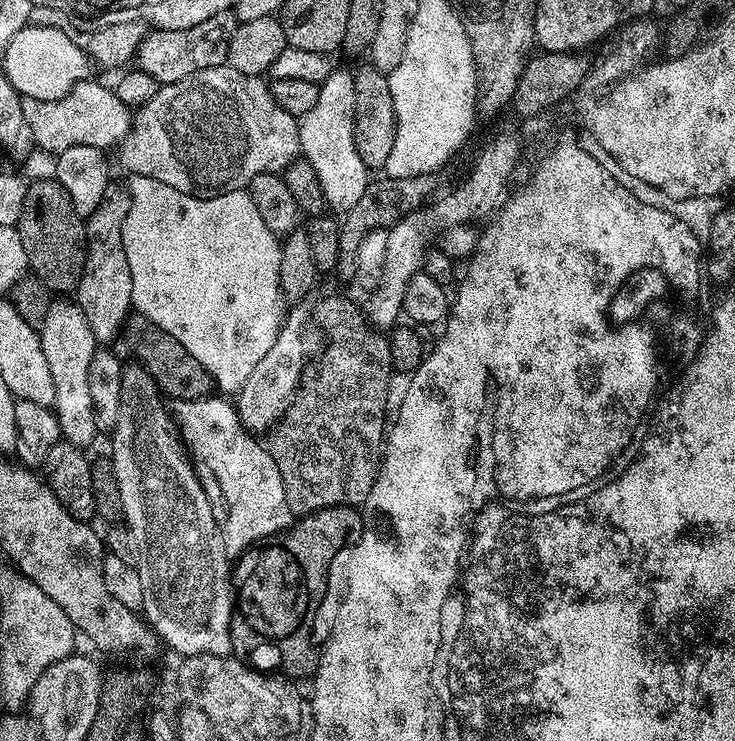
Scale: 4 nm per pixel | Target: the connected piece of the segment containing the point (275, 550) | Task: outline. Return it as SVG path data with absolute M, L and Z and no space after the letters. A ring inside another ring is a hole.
M281 532L275 536L267 536L247 549L235 561L234 576L238 581L238 591L234 596L234 608L237 621L248 627L249 636L244 640L244 648L248 651L247 659L253 668L269 674L288 672L292 668L292 660L288 657L291 650L296 656L308 656L312 652L312 627L316 624L316 611L321 611L324 596L328 593L328 571L331 562L326 562L325 568L310 566L310 562L302 562L302 554L298 556L290 544L290 534Z

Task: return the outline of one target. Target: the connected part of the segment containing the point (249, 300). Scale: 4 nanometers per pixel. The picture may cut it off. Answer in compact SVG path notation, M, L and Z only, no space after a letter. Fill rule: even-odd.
M132 176L127 181L127 186L132 195L132 201L130 202L130 214L126 214L122 226L122 246L126 250L126 262L130 262L133 309L150 322L154 322L154 326L158 326L174 338L178 338L178 342L182 342L182 346L186 346L188 353L208 371L215 387L221 388L221 390L219 389L221 393L235 394L239 392L241 386L246 382L246 378L250 378L250 370L254 370L254 366L258 366L259 360L270 351L270 346L274 346L280 333L280 325L283 324L286 315L286 295L280 287L281 237L266 230L266 222L262 222L262 217L259 216L258 210L254 206L254 198L247 190L203 196L190 192L179 192L154 178L145 176Z

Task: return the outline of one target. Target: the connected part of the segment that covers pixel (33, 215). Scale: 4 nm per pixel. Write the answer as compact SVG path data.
M55 178L28 184L18 229L31 275L38 277L54 294L75 291L84 273L88 253L86 220L74 210L66 190Z

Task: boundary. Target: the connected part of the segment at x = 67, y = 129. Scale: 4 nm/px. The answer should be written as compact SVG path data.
M89 78L70 94L57 100L22 99L22 110L26 114L26 122L30 125L33 145L37 149L45 148L51 154L59 154L70 150L70 146L94 146L105 150L115 149L117 145L128 139L134 119L130 109L117 98L115 91L95 78Z

